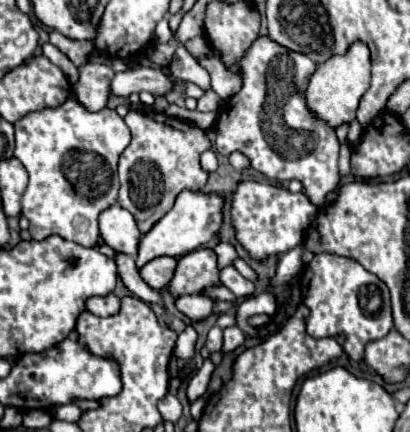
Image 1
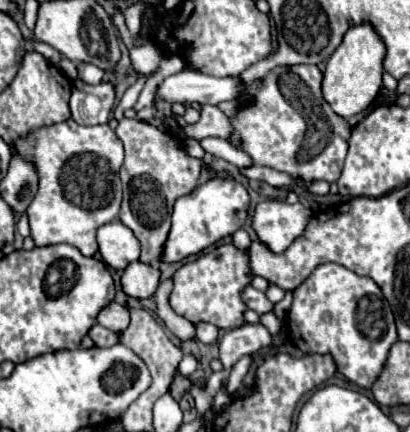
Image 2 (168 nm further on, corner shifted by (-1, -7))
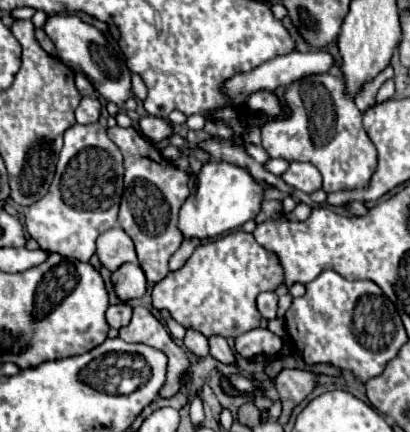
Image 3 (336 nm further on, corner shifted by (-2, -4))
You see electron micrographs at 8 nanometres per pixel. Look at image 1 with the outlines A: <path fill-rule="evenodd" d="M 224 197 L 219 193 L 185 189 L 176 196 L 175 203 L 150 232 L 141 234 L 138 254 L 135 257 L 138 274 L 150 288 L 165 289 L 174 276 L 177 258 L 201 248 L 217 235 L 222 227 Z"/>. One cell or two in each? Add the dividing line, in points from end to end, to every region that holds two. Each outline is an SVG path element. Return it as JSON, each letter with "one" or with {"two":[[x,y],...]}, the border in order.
{"A":{"two":[[176,258],[168,254],[156,256],[137,268]]}}

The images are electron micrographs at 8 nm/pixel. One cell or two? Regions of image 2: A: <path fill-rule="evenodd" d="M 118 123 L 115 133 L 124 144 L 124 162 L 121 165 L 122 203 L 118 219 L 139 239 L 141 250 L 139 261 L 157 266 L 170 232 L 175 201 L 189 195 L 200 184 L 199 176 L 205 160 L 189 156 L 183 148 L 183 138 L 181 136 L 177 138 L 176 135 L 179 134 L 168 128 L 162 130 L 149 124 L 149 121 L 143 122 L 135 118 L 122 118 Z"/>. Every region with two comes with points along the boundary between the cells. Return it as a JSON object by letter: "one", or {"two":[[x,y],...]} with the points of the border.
{"A":"one"}

